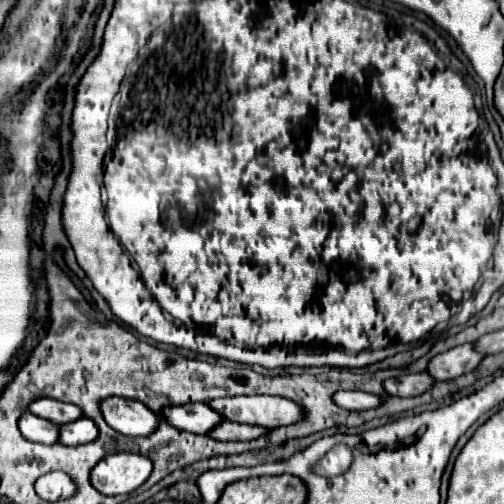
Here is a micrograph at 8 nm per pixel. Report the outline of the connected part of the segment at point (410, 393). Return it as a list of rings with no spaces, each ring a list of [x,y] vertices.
[[[405,373],[393,379],[385,379],[383,389],[395,397],[417,397],[419,393],[425,393],[427,389],[431,389],[433,383],[435,381],[427,377],[427,373]]]

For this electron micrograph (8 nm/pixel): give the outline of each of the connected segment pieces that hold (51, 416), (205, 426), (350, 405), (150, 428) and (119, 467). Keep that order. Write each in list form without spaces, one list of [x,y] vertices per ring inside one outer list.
[[[39,397],[39,399],[31,401],[27,411],[31,411],[37,417],[43,417],[47,421],[53,421],[57,425],[63,425],[67,421],[75,421],[75,419],[83,417],[83,413],[79,413],[77,405],[61,403],[61,401],[49,399],[49,397]]]
[[[185,403],[185,405],[169,405],[161,411],[161,417],[169,421],[173,427],[189,433],[205,435],[215,421],[219,421],[219,413],[215,413],[205,403]]]
[[[337,391],[333,393],[331,399],[335,405],[349,411],[363,411],[363,409],[379,405],[379,397],[371,393],[363,393],[363,391]]]
[[[107,397],[99,403],[99,409],[103,419],[107,419],[107,425],[123,435],[147,435],[153,433],[159,423],[151,409],[131,399]]]
[[[113,453],[103,457],[89,475],[91,485],[103,495],[133,493],[151,475],[151,461],[135,453]]]

